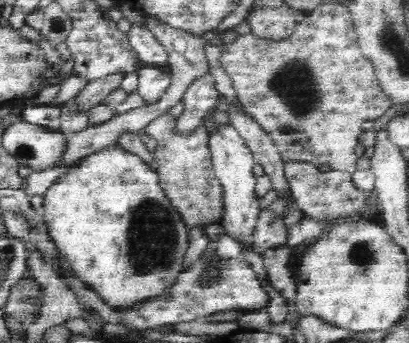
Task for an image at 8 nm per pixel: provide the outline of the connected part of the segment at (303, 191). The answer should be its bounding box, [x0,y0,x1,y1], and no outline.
[284,160,366,222]

